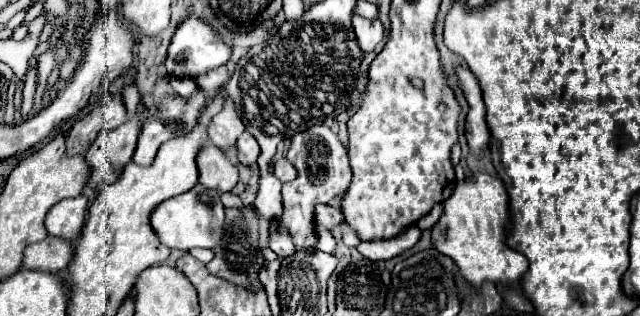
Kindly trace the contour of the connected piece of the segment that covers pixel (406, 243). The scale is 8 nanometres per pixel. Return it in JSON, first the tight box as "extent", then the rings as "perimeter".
{"extent":[358,224,420,260],"perimeter":[[[414,224],[410,230],[404,230],[396,238],[388,240],[374,240],[374,242],[362,242],[358,246],[358,252],[370,260],[390,260],[406,250],[410,250],[420,240],[420,228]]]}

